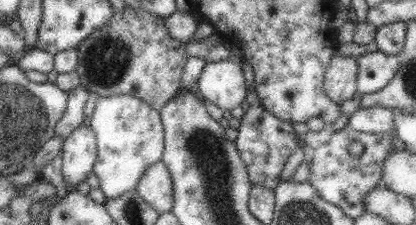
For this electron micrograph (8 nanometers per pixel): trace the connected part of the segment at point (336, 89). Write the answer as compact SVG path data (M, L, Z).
M334 53L324 74L324 94L332 103L340 104L345 100L352 99L357 91L356 76L356 57L344 57Z

